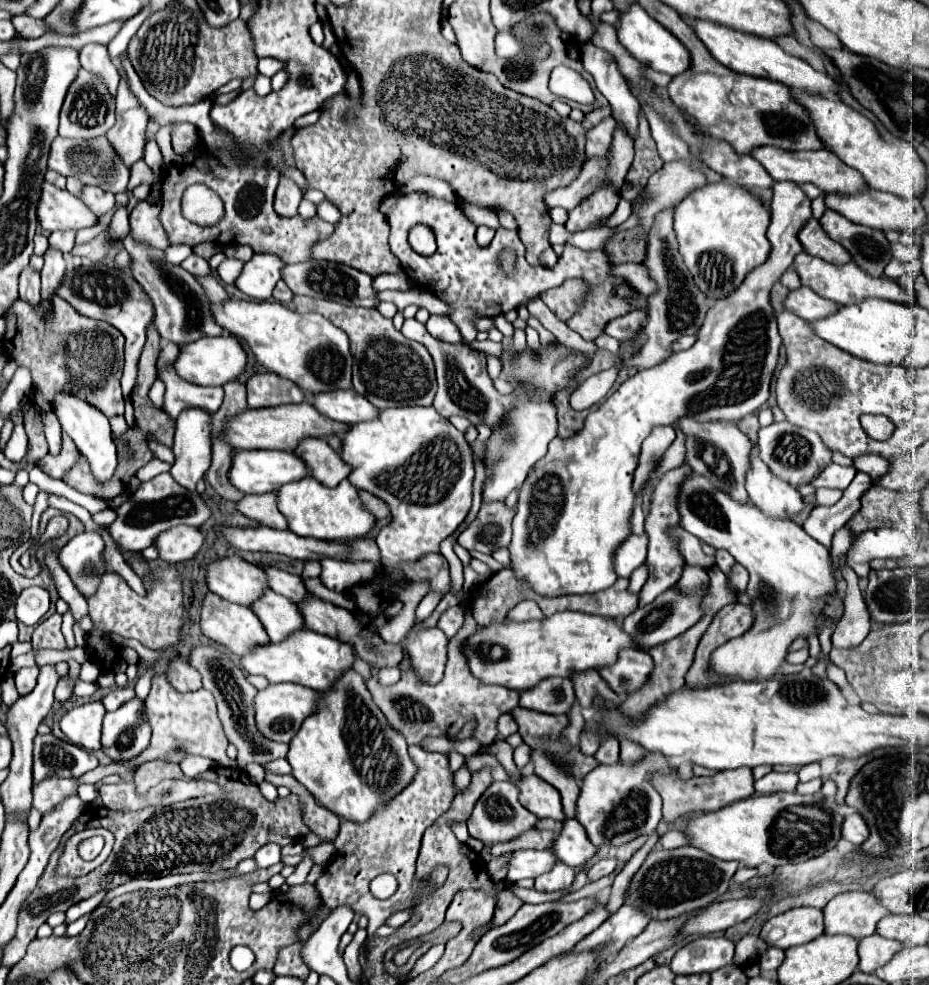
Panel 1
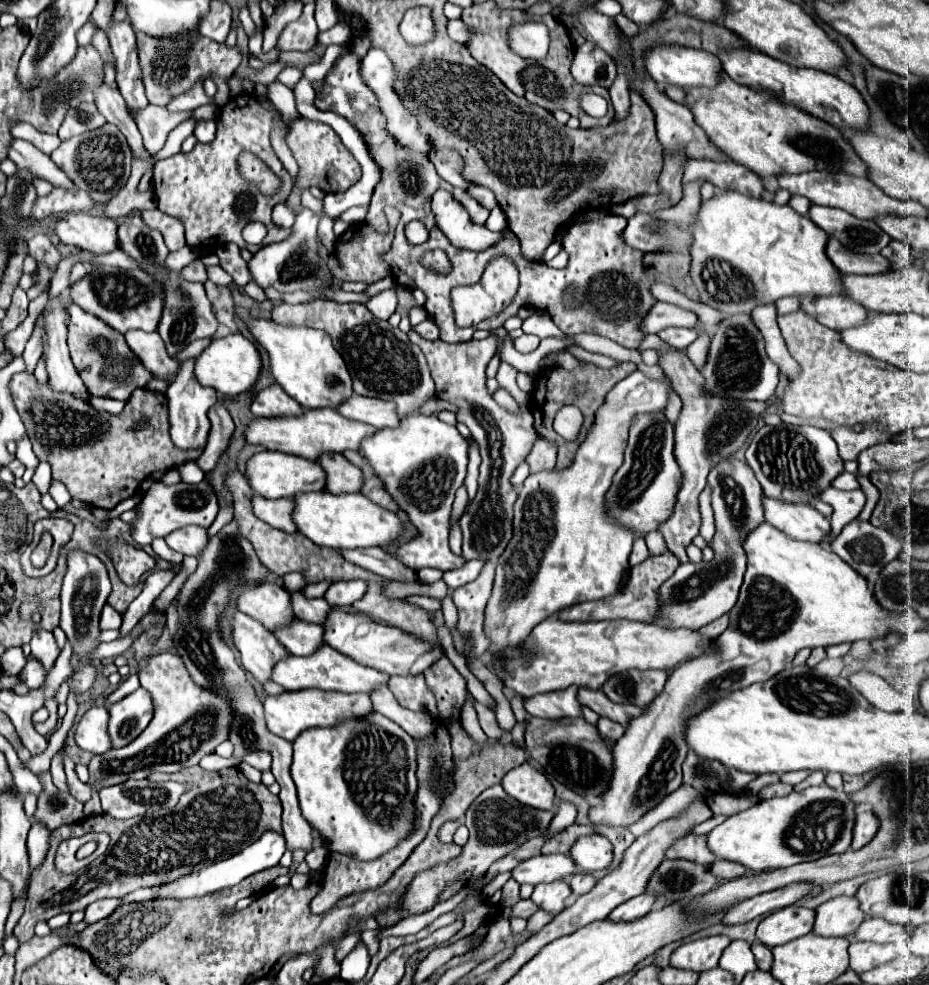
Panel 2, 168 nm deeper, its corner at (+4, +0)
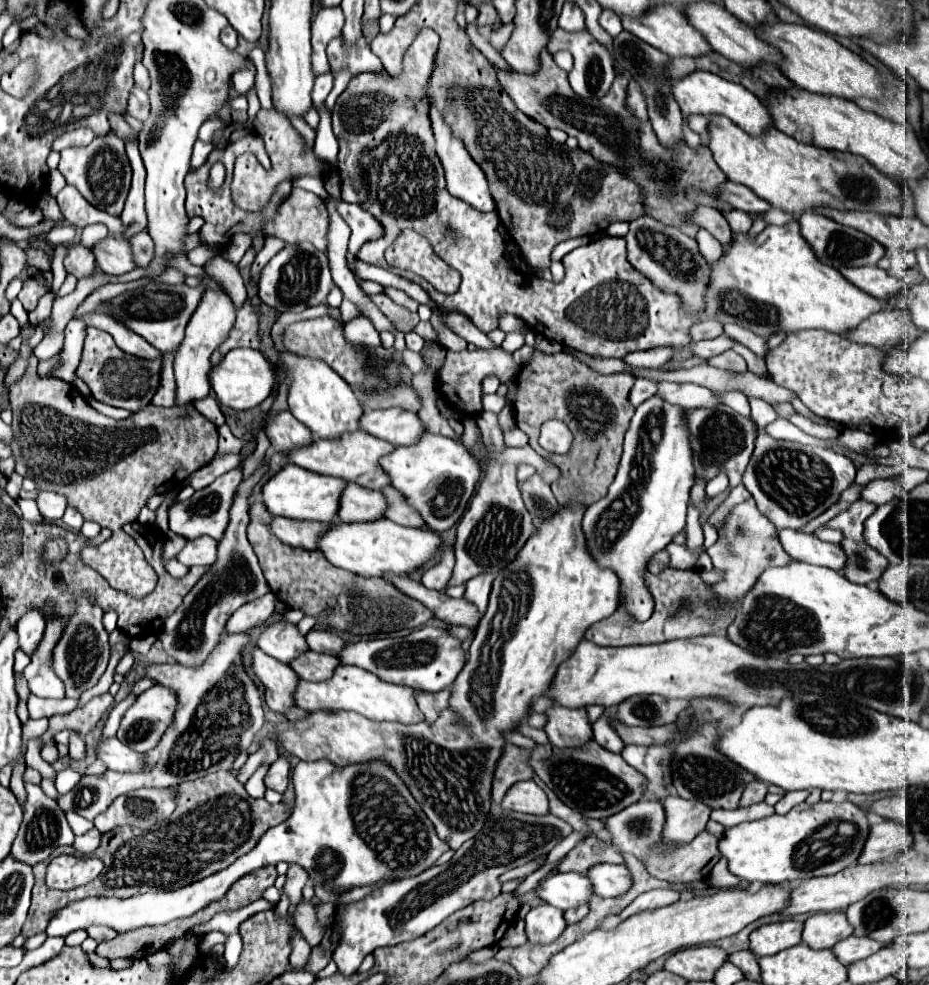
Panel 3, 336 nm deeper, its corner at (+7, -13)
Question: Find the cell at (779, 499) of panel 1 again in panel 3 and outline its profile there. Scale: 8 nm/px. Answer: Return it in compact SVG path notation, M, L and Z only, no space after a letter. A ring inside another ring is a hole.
M782 529L778 533L778 537L780 537L784 551L796 561L830 567L834 571L840 571L844 567L846 555L844 555L842 547L834 545L834 543L820 541L814 533L804 533L804 531L796 531L796 529Z

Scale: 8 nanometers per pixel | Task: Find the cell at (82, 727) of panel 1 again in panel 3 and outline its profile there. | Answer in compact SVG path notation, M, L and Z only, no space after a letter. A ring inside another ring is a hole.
M98 737L96 759L100 759L112 771L138 771L142 753L132 751L116 737Z

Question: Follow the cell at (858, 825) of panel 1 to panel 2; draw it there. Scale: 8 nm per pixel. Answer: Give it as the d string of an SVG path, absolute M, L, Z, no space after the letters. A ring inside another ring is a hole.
M863 812L863 814L857 814L857 820L855 820L855 832L853 832L853 844L851 848L853 850L859 850L863 848L871 838L875 838L879 830L879 820L873 812Z

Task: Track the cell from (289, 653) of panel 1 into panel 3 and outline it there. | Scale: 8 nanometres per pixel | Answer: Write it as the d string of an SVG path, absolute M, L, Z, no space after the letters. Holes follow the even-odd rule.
M350 665L336 667L334 675L326 681L300 679L292 699L296 707L306 711L354 711L376 721L398 721L398 723L420 723L424 719L424 715L416 705L416 691L412 687L384 683L376 675Z

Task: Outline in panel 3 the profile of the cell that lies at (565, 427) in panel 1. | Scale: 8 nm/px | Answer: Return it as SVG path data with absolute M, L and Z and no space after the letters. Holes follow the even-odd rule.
M536 351L532 361L528 361L517 376L518 395L514 401L516 423L530 437L530 447L538 455L552 459L560 469L560 479L552 483L552 493L560 505L568 505L576 497L588 505L606 497L622 457L624 433L634 415L634 407L628 403L628 393L634 381L636 377L628 373L602 375L568 353L546 355L542 351ZM546 419L562 419L570 427L574 433L570 453L556 455L540 449L538 435Z

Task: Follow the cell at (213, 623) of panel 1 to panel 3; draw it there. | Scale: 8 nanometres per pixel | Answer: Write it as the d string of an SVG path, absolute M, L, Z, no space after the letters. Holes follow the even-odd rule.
M258 647L252 649L252 669L256 679L264 685L264 701L272 711L284 713L292 707L292 693L298 683L298 675L290 665L260 653Z

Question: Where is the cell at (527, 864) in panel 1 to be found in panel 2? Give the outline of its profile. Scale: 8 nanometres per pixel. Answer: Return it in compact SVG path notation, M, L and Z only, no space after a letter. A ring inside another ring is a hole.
M535 856L521 862L513 870L513 878L519 884L549 884L555 880L569 880L577 872L571 856Z

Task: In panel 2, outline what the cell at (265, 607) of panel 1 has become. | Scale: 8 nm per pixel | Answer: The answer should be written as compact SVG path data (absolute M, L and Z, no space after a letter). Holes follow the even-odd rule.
M295 620L291 628L283 628L275 632L275 636L295 656L311 656L323 646L323 626L307 624L303 620Z

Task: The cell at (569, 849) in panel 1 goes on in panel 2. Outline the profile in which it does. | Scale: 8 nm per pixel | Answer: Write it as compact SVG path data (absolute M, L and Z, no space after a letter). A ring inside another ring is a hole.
M583 836L573 844L571 858L583 872L593 874L609 868L613 862L613 844L603 836Z

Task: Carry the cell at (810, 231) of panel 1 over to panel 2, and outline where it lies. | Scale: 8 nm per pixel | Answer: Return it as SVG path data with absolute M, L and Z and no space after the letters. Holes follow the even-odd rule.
M829 238L827 244L827 256L835 264L835 268L843 274L883 274L891 268L891 262L883 258L881 254L867 256L867 254L857 254L839 244L839 240Z

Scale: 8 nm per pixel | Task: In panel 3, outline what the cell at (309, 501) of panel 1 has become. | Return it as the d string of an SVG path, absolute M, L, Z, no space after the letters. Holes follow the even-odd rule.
M334 519L330 529L320 533L318 537L318 549L324 553L326 561L364 577L382 577L382 573L386 571L392 571L396 575L410 573L420 565L432 561L438 547L440 539L434 531L422 527L400 527L388 519L376 519L366 523L342 523Z

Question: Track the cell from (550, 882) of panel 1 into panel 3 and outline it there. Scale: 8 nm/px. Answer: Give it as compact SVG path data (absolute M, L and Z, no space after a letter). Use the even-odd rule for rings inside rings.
M552 905L532 907L526 915L526 933L530 943L552 943L566 927L564 911Z

